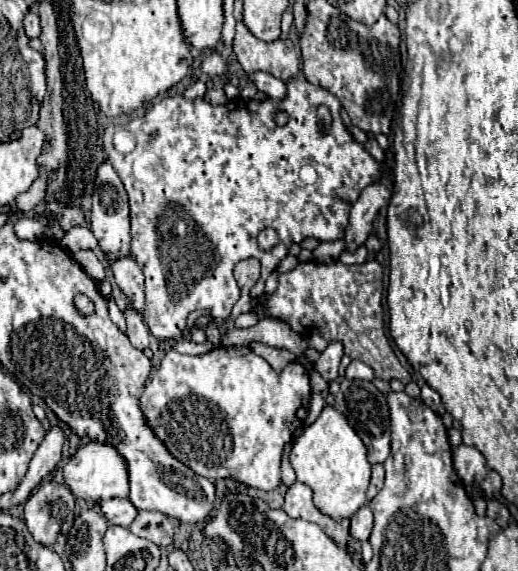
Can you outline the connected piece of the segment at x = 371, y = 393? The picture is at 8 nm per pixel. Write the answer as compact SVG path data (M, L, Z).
M341 381L341 389L335 395L335 409L343 413L347 423L355 429L355 433L361 437L361 441L367 447L367 455L371 463L383 463L389 457L389 439L391 439L391 429L389 429L389 405L385 395L371 383L371 381Z

